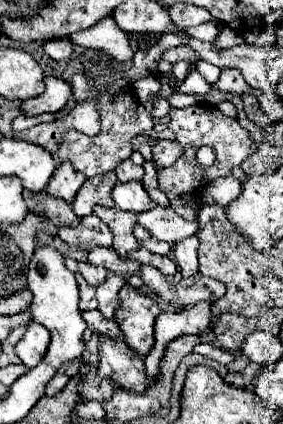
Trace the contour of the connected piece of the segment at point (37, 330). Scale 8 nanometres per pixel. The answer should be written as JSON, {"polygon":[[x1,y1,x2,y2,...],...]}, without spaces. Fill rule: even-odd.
{"polygon":[[30,322,26,334,16,344,16,354,20,356,24,366,34,368,36,364,42,362,46,350,48,350,48,330,36,322]]}

